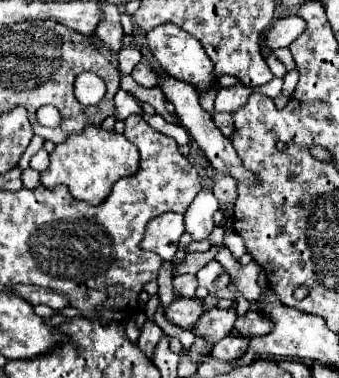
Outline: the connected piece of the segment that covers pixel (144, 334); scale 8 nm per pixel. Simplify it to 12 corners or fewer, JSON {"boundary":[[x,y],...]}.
{"boundary":[[155,322],[145,324],[137,346],[153,358],[163,330]]}

